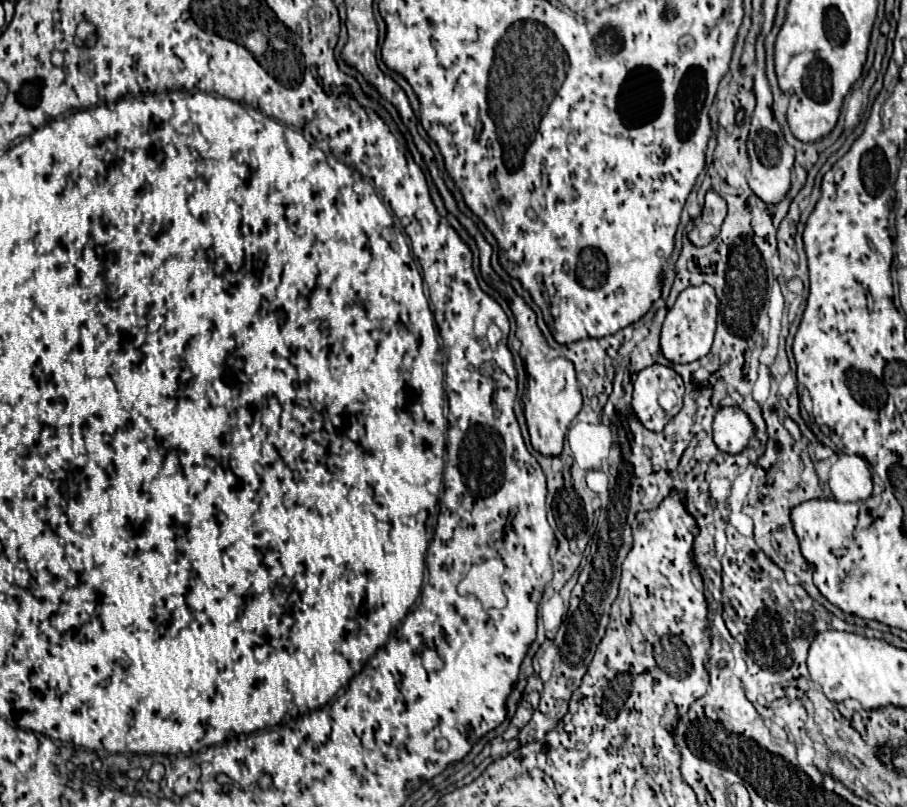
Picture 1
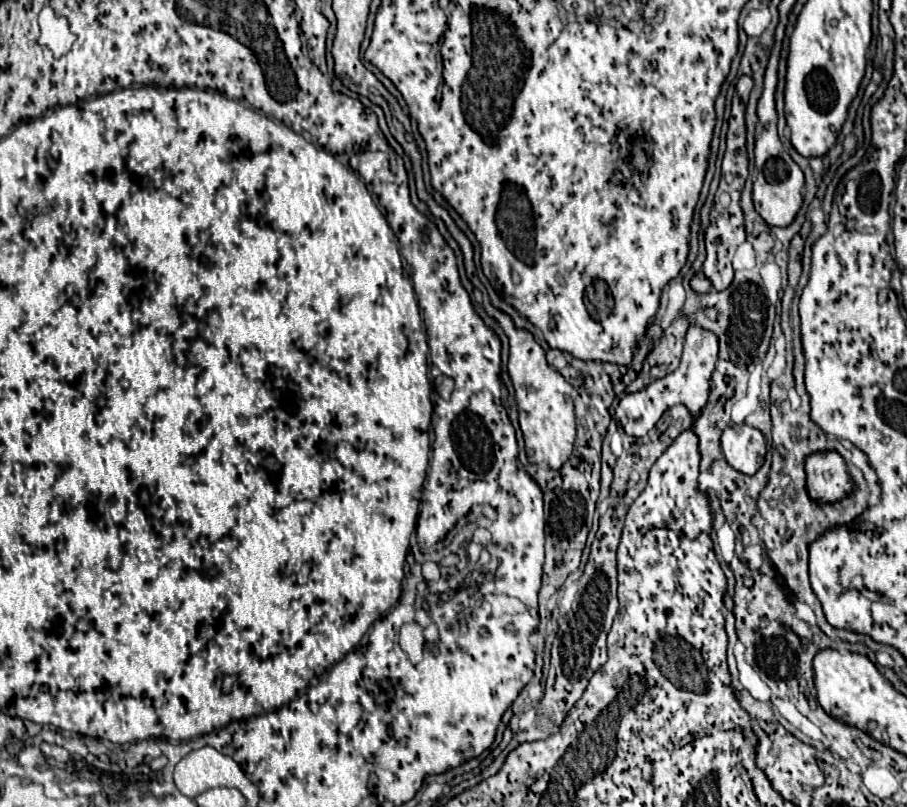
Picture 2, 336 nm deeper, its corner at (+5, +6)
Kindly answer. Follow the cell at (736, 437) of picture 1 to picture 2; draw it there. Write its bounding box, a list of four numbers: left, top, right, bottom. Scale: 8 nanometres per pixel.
[721,423,765,475]

